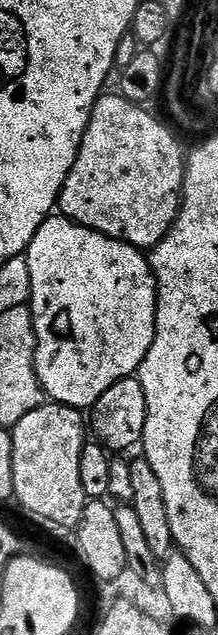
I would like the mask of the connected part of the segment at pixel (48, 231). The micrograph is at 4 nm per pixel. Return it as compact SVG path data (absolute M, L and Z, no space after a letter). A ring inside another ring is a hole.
M59 214L49 216L46 222L42 222L42 226L38 226L38 234L34 234L26 257L29 262L30 286L32 287L30 307L36 331L36 373L40 384L44 387L49 401L81 410L91 409L92 405L102 397L102 394L110 389L110 386L114 386L120 379L135 377L139 373L140 364L146 358L156 337L156 275L152 273L149 257L132 244L115 240L81 224L75 224L74 221L67 220L65 216Z

